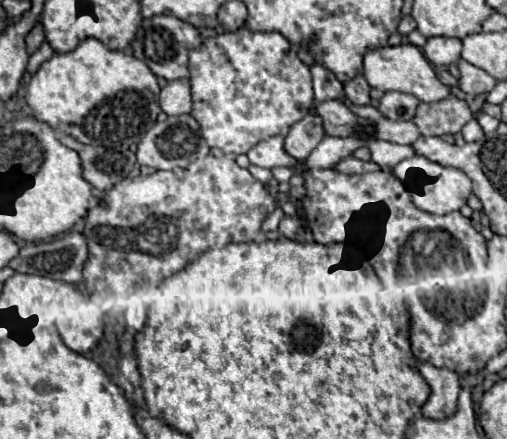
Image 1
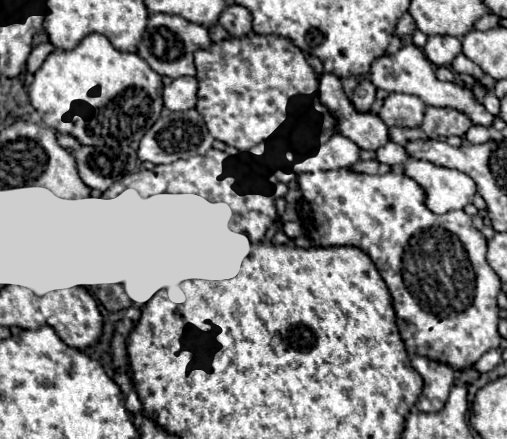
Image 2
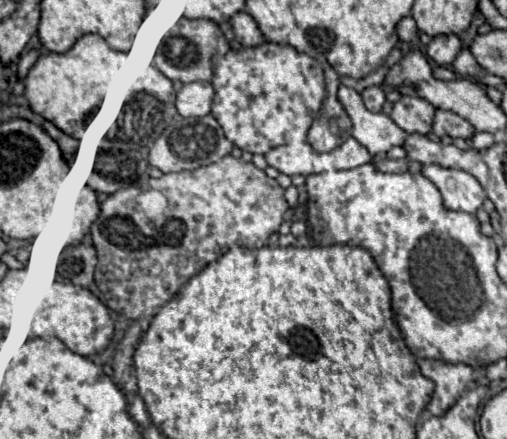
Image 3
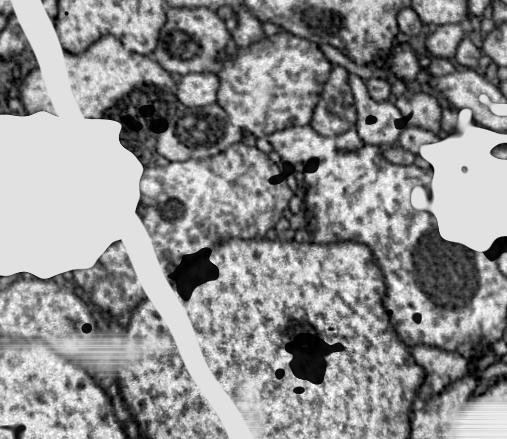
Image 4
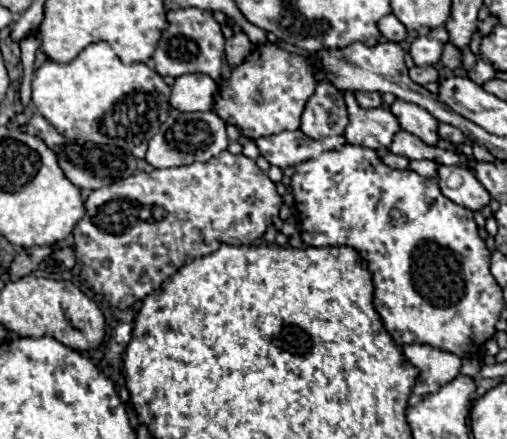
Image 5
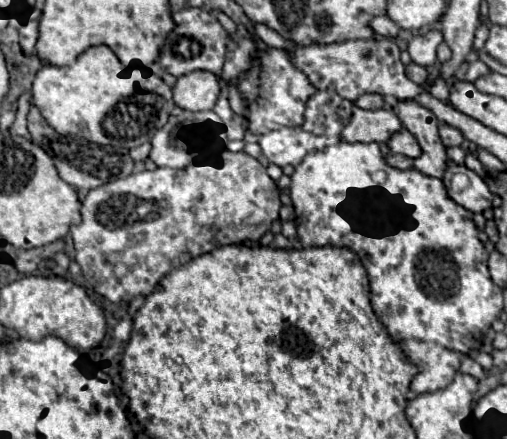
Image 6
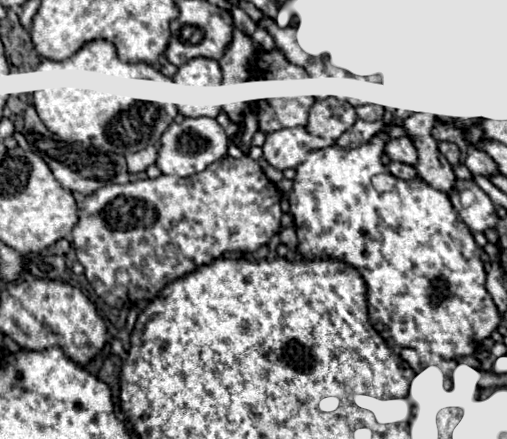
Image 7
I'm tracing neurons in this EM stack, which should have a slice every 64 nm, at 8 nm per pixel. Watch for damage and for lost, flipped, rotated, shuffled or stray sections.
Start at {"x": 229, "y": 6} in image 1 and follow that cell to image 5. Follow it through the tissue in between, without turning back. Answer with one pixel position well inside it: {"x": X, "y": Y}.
{"x": 238, "y": 48}

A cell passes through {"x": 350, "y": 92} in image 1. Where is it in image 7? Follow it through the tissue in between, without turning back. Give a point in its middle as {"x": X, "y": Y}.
{"x": 374, "y": 112}

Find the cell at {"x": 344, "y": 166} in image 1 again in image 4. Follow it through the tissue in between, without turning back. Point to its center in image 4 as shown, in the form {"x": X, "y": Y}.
{"x": 397, "y": 156}

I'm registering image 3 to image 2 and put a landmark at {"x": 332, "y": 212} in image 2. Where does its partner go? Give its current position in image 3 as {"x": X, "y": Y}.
{"x": 340, "y": 211}

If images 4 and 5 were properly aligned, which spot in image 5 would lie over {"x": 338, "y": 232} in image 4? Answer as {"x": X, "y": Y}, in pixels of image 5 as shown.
{"x": 333, "y": 235}

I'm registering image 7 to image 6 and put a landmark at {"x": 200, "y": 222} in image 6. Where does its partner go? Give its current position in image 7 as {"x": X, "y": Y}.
{"x": 201, "y": 233}

